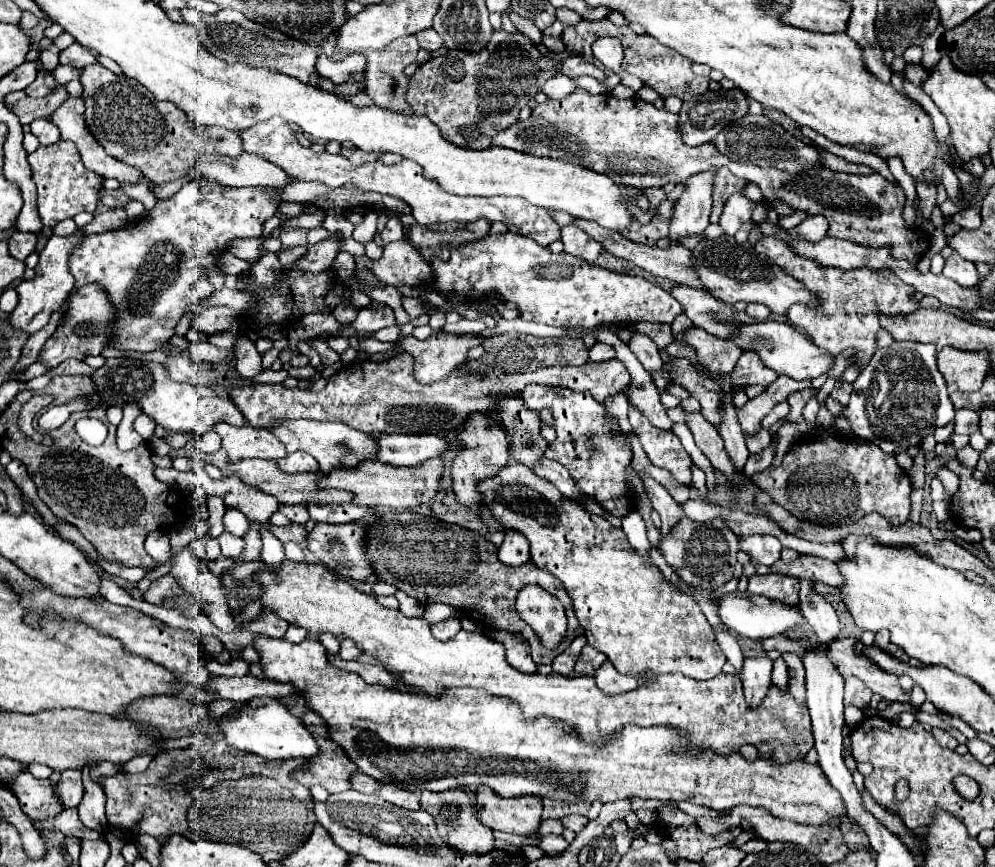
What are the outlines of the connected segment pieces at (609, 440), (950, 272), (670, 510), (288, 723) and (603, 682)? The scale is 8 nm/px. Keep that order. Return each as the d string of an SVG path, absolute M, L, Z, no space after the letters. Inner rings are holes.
M528 385L526 387L526 407L530 411L552 411L552 427L556 439L546 447L544 457L558 461L570 471L576 487L584 495L592 497L604 511L614 517L626 517L630 509L636 509L636 495L628 489L626 467L632 461L632 449L628 443L618 443L618 427L606 421L604 405L594 401L590 393L574 393L570 389Z
M954 253L954 257L950 257L950 259L946 259L944 275L954 279L962 287L976 287L978 285L976 265L972 261L962 259L958 253Z
M640 473L640 479L644 481L644 489L648 491L650 495L650 501L652 501L652 507L660 513L660 519L662 519L662 527L660 527L660 533L668 535L672 531L674 525L678 525L678 521L684 517L684 511L682 507L670 497L670 493L660 485L656 483L650 475L646 473Z
M252 699L250 705L242 709L232 709L230 713L238 713L238 717L226 721L226 725L218 725L218 731L224 733L226 741L240 751L256 753L266 759L290 759L290 757L304 757L312 759L318 755L318 745L312 733L304 727L304 723L292 715L282 701L274 699Z
M604 661L598 671L594 673L594 679L596 679L596 685L602 693L606 695L618 695L618 693L626 693L626 691L632 691L638 687L638 683L630 677L622 677L614 665L610 665L610 661Z

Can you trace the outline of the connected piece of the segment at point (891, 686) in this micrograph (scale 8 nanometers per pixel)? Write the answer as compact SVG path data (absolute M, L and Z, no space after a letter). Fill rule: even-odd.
M844 637L834 641L834 645L830 645L830 657L834 657L834 663L838 665L838 669L842 669L842 675L860 677L874 693L884 697L888 703L912 705L910 695L902 691L896 675L886 673L872 659L854 651L854 645L858 641L860 641L858 637Z

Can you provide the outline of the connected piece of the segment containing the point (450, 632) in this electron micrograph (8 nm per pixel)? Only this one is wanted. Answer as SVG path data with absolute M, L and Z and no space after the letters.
M456 617L432 625L432 635L434 635L438 641L448 641L448 639L454 637L458 631L460 631L460 621L458 621Z

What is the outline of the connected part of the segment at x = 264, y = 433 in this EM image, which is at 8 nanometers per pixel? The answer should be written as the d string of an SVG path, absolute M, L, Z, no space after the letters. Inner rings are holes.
M218 423L214 431L220 433L222 447L228 451L232 463L250 457L280 461L288 455L286 447L268 429L254 429L250 425L234 427L228 423Z

